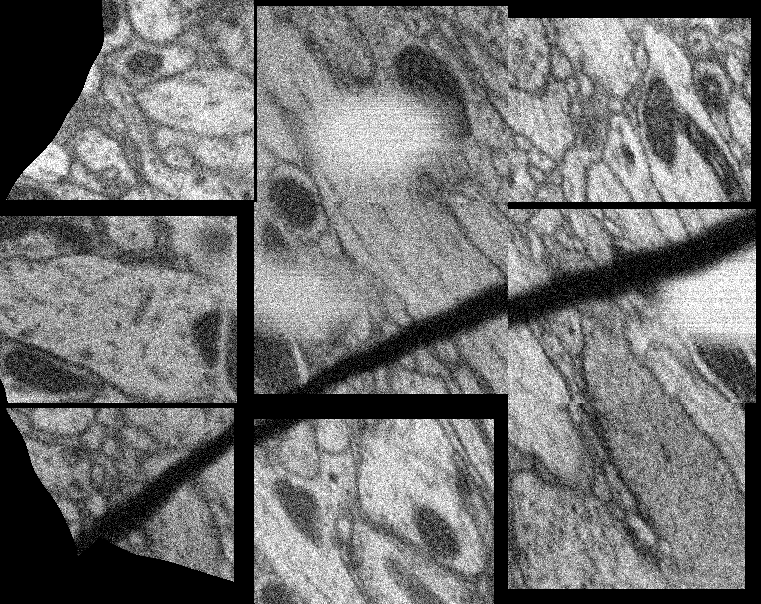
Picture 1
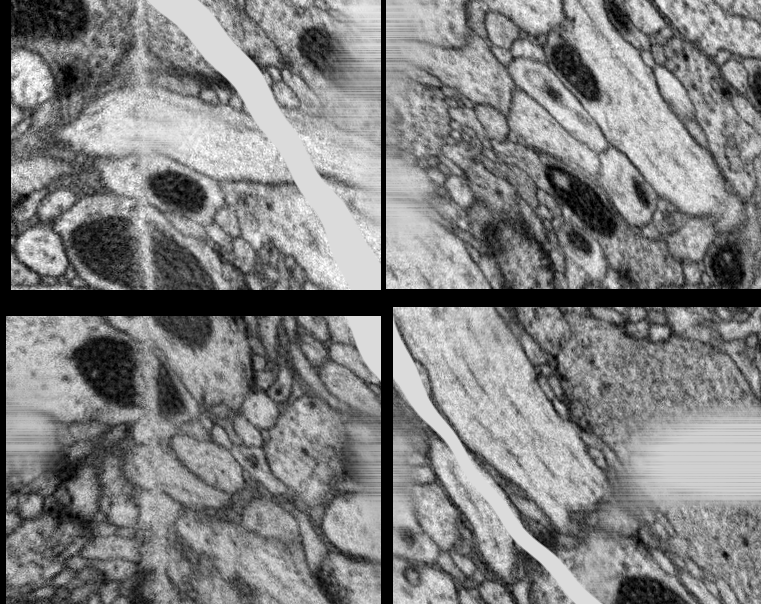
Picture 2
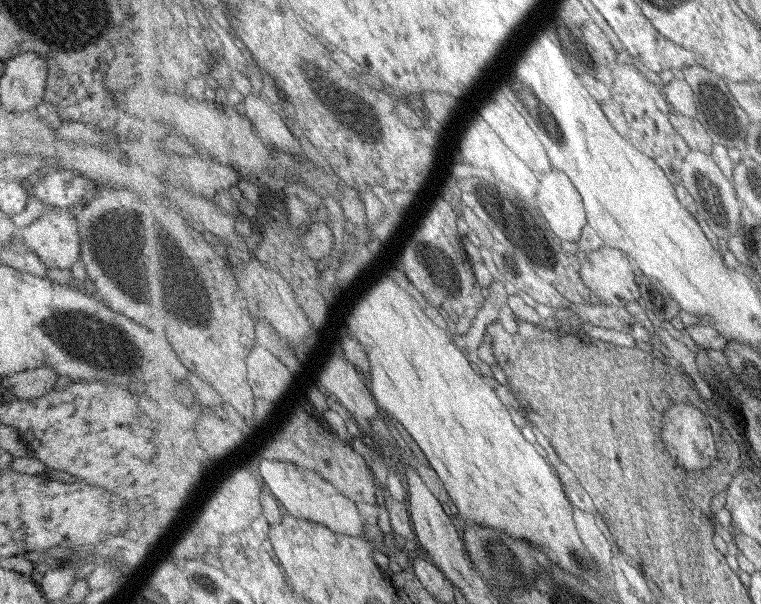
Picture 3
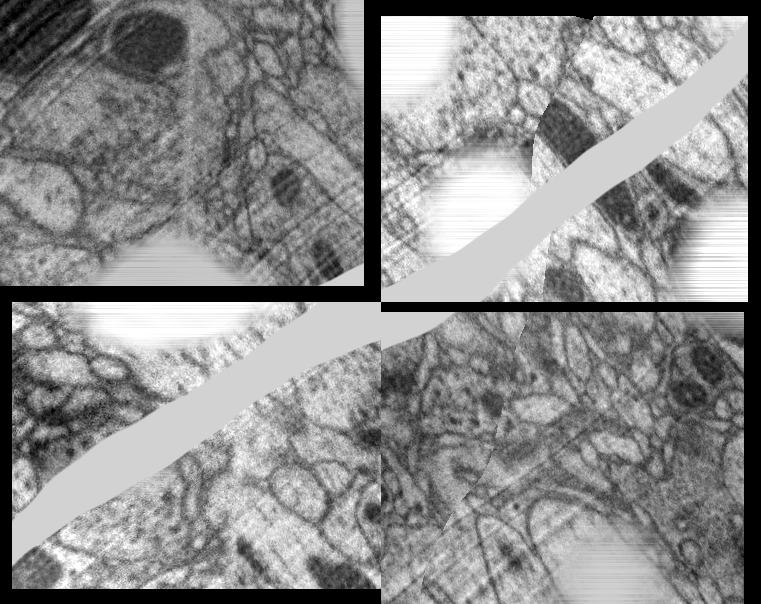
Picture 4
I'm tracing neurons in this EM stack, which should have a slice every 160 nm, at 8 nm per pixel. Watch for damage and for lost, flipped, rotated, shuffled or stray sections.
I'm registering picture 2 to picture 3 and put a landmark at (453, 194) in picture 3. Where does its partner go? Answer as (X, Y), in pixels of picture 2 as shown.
(526, 185)

